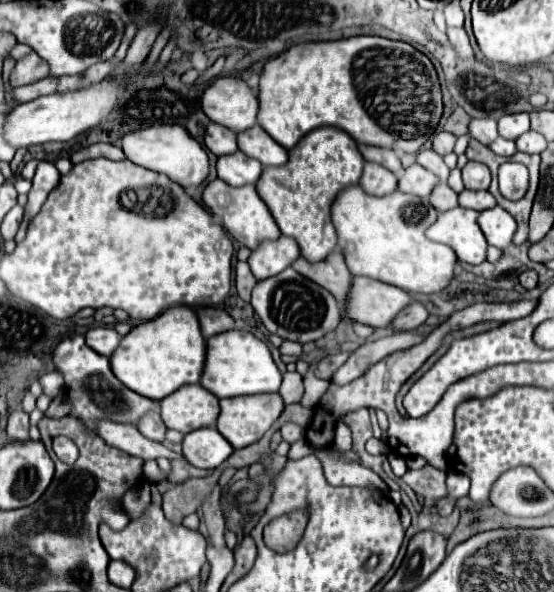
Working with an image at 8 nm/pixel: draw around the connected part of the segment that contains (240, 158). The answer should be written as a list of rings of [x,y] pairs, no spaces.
[[[236,151],[232,155],[224,155],[216,163],[218,177],[232,187],[242,187],[248,183],[256,183],[262,175],[262,163],[246,157],[242,151]]]

